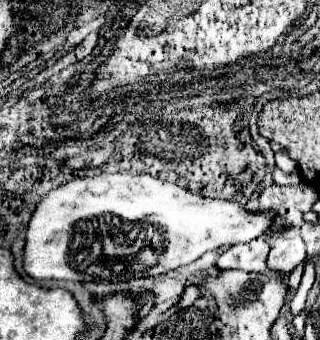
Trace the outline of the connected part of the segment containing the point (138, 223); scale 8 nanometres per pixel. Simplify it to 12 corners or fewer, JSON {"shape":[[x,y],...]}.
{"shape":[[149,174],[39,202],[35,280],[131,282],[273,230]]}

